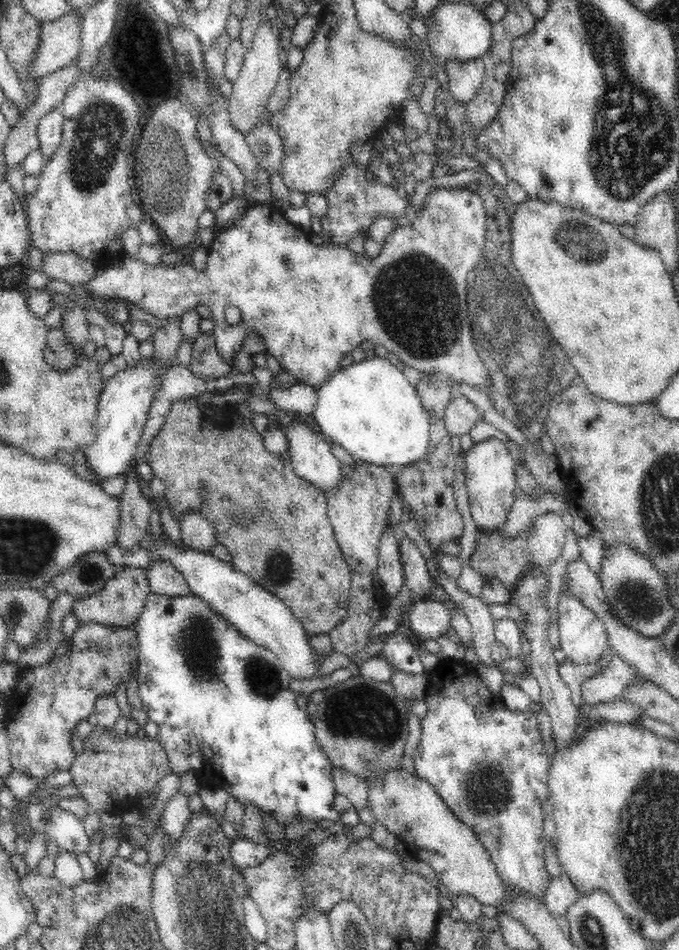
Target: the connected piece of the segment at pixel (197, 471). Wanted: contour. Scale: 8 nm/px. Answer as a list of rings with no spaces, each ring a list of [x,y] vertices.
[[[178,400],[178,402],[172,404],[164,425],[158,430],[158,434],[154,436],[152,442],[150,442],[150,447],[143,457],[143,460],[152,468],[155,478],[165,484],[164,499],[167,502],[167,506],[171,509],[176,519],[180,518],[180,512],[184,512],[184,510],[197,510],[207,521],[210,521],[216,533],[217,543],[230,551],[233,567],[238,572],[243,572],[246,576],[254,579],[261,587],[270,591],[280,600],[283,600],[284,604],[292,611],[292,615],[300,621],[308,637],[329,633],[335,625],[338,625],[347,617],[347,602],[351,591],[351,572],[349,564],[345,561],[344,553],[336,541],[334,528],[331,526],[331,520],[327,515],[325,491],[297,476],[288,459],[280,459],[273,456],[261,441],[256,446],[243,446],[243,450],[240,447],[234,449],[234,444],[230,445],[231,433],[257,432],[253,422],[248,420],[248,418],[243,418],[225,409],[225,407],[210,404],[201,408],[197,402],[198,400]]]

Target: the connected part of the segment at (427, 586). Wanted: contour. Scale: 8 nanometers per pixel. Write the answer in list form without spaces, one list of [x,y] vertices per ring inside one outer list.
[[[401,534],[398,547],[404,573],[405,586],[410,589],[411,598],[430,598],[434,594],[434,583],[431,580],[426,558],[418,546]]]

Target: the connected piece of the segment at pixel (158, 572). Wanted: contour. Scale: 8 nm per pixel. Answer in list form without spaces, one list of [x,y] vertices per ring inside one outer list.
[[[162,561],[148,563],[146,569],[152,593],[172,597],[185,597],[192,594],[186,579],[172,564]]]

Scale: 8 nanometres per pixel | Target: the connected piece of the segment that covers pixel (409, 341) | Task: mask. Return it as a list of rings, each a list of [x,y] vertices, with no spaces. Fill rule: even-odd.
[[[467,186],[450,187],[450,188],[434,188],[434,192],[425,196],[422,207],[415,212],[411,221],[403,221],[392,232],[384,235],[384,242],[381,253],[376,258],[368,258],[364,253],[356,254],[350,251],[347,247],[334,247],[334,245],[316,245],[310,241],[310,233],[302,230],[294,223],[290,223],[284,216],[284,213],[277,209],[274,205],[256,204],[256,206],[248,206],[242,214],[238,216],[230,224],[217,230],[213,241],[208,246],[208,260],[205,269],[200,272],[194,268],[192,263],[182,263],[181,265],[156,265],[150,266],[144,264],[142,259],[136,260],[128,257],[126,254],[121,254],[108,262],[101,264],[96,274],[82,282],[77,288],[76,292],[83,292],[88,297],[98,297],[98,300],[110,301],[124,301],[125,303],[132,304],[140,308],[140,313],[151,319],[160,318],[164,319],[170,316],[181,316],[182,313],[188,309],[194,309],[197,305],[205,305],[210,308],[215,320],[215,327],[213,335],[215,336],[216,346],[218,352],[228,362],[241,351],[242,343],[245,337],[251,332],[256,332],[264,341],[266,352],[274,356],[281,368],[289,373],[292,373],[299,382],[311,384],[318,388],[324,384],[326,380],[341,368],[340,362],[353,348],[358,347],[364,340],[370,340],[375,345],[381,345],[389,353],[394,353],[401,360],[406,367],[412,367],[422,372],[431,372],[438,370],[440,373],[449,374],[453,380],[459,383],[471,384],[472,386],[486,391],[488,384],[490,384],[490,377],[488,377],[488,369],[478,356],[478,351],[474,349],[474,341],[472,340],[472,329],[470,324],[470,317],[468,316],[466,286],[467,276],[470,270],[480,262],[482,251],[485,247],[485,236],[487,231],[486,211],[482,204],[482,198],[476,193],[472,192]],[[228,306],[236,306],[241,312],[241,320],[237,324],[229,324],[224,317],[224,310]]]

